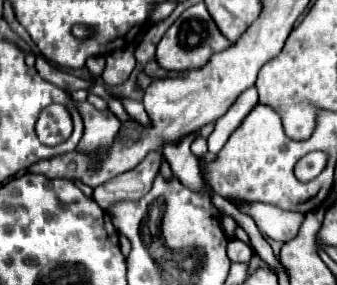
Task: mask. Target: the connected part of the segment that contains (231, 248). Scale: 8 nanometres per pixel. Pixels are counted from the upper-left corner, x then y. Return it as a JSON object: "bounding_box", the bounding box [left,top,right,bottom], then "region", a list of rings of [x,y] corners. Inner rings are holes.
{"bounding_box":[228,240,252,264],"region":[[[232,240],[228,244],[228,258],[232,262],[242,262],[242,264],[248,264],[250,258],[252,258],[252,248],[240,240]]]}

